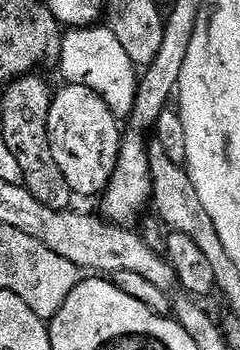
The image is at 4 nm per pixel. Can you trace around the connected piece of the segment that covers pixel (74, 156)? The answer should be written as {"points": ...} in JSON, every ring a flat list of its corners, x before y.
{"points":[[65,83,63,87,55,89,48,115,48,133,54,162,58,162,58,168,62,174,66,174,66,182,70,182,77,197,99,197,116,169,122,124,94,90,70,83]]}

